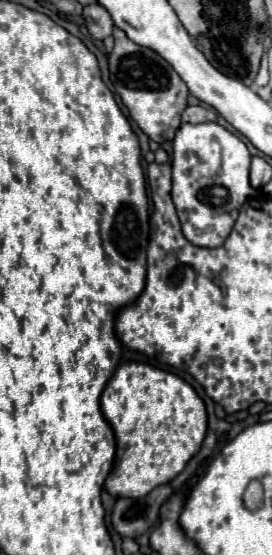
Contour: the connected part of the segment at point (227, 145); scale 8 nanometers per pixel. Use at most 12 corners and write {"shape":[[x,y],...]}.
{"shape":[[182,123],[172,201],[184,237],[220,247],[254,193],[248,147]]}

